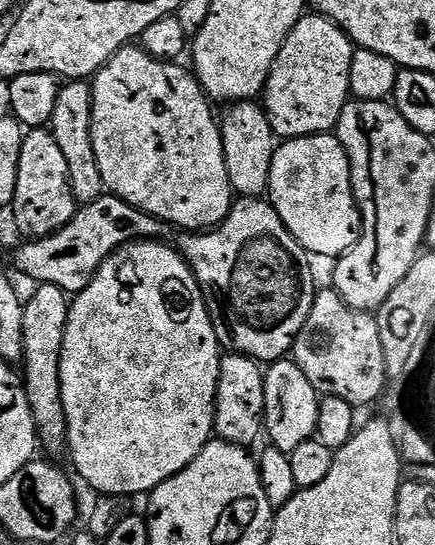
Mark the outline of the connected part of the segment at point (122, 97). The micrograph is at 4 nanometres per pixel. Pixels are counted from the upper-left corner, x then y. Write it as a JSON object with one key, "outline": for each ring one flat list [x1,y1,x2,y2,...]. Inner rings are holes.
{"outline":[[141,45,119,49,119,53,104,63,91,79,92,144,108,194,119,196,133,207,160,219,162,224,174,223,182,227,182,232,200,233,224,221,234,205,235,192,223,157,218,116,213,116,210,100,201,90,196,74,188,66,181,65,177,61,157,59]]}

